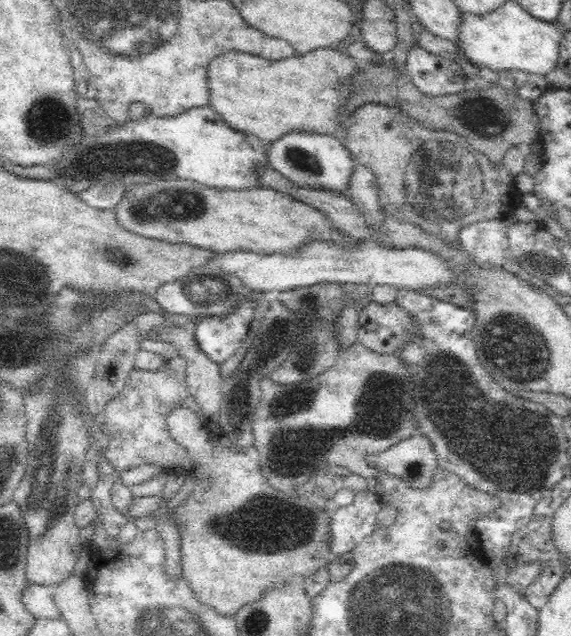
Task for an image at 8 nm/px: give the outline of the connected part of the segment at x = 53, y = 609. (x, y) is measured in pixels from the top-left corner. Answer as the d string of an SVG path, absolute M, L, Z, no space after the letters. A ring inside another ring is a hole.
M28 582L28 588L22 594L22 604L28 608L28 612L36 618L36 620L64 620L56 598L52 594L52 588L48 586L36 586Z

